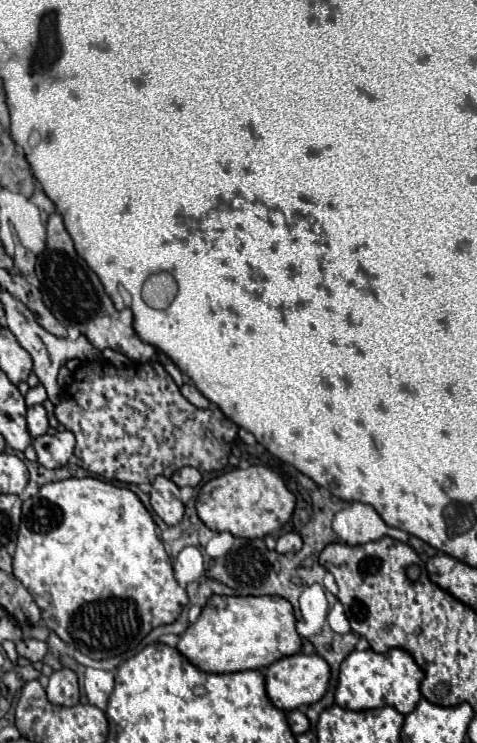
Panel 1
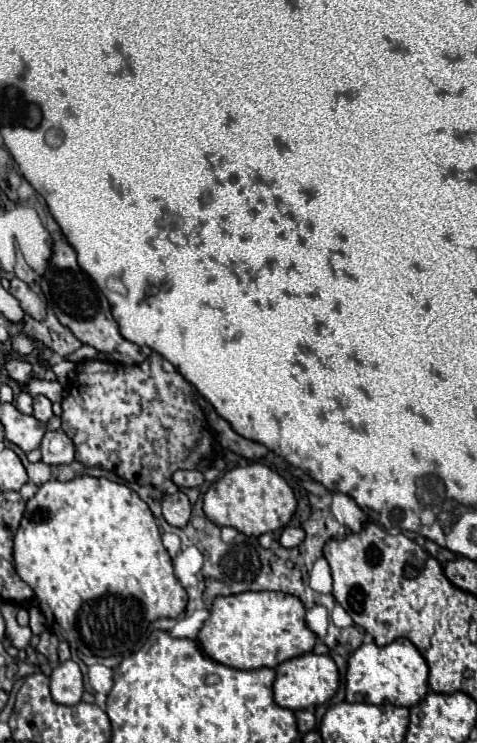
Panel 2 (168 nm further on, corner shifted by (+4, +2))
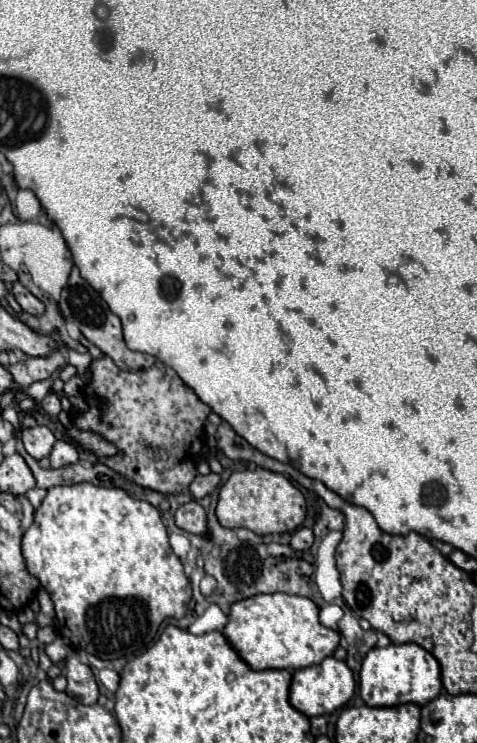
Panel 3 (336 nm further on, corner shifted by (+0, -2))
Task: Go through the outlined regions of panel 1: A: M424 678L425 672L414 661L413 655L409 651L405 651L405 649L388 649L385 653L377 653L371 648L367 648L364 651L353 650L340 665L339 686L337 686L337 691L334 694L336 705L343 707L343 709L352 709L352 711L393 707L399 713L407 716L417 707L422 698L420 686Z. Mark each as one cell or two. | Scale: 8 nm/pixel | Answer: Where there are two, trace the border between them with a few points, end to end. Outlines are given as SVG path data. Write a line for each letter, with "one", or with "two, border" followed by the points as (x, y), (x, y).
A: one

